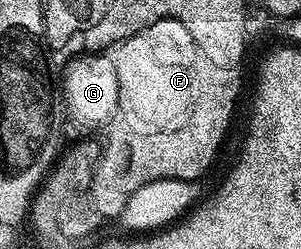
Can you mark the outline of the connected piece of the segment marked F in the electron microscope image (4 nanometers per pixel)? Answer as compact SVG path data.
M164 17L151 23L142 37L131 35L116 50L118 111L89 186L102 218L120 218L131 195L153 180L204 178L205 168L218 156L213 152L217 137L226 140L221 125L226 125L225 117L234 120L239 105L233 98L233 77L210 64L191 37L183 23Z

